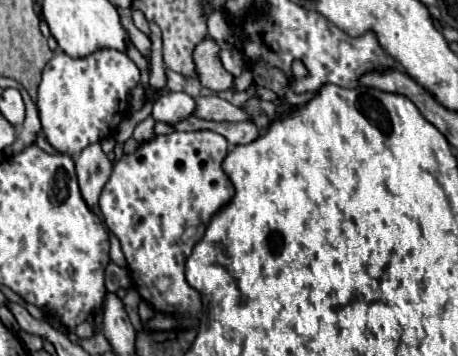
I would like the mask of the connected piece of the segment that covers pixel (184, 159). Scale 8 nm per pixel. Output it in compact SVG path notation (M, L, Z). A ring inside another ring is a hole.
M209 130L173 132L167 136L155 136L153 140L143 142L137 148L137 152L123 156L113 166L113 174L101 192L99 208L101 208L103 220L109 232L115 234L121 242L133 286L155 312L191 314L195 310L201 310L201 294L195 288L191 288L189 282L185 280L185 262L193 246L201 240L211 218L221 208L225 208L235 196L235 188L221 168L227 152L229 152L227 140ZM189 228L193 228L195 234L183 240L185 230Z

